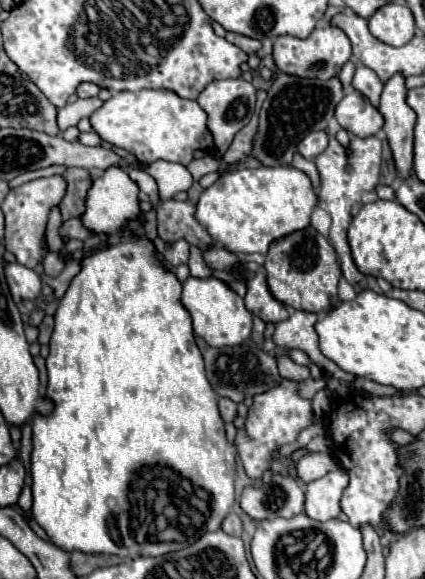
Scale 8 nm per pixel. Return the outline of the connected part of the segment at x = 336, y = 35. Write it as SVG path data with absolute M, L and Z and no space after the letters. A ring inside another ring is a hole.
M333 25L315 29L307 39L299 39L293 35L281 35L273 43L273 59L275 59L279 71L299 75L299 77L331 79L341 71L343 63L347 63L351 59L351 41L341 29L337 29Z

